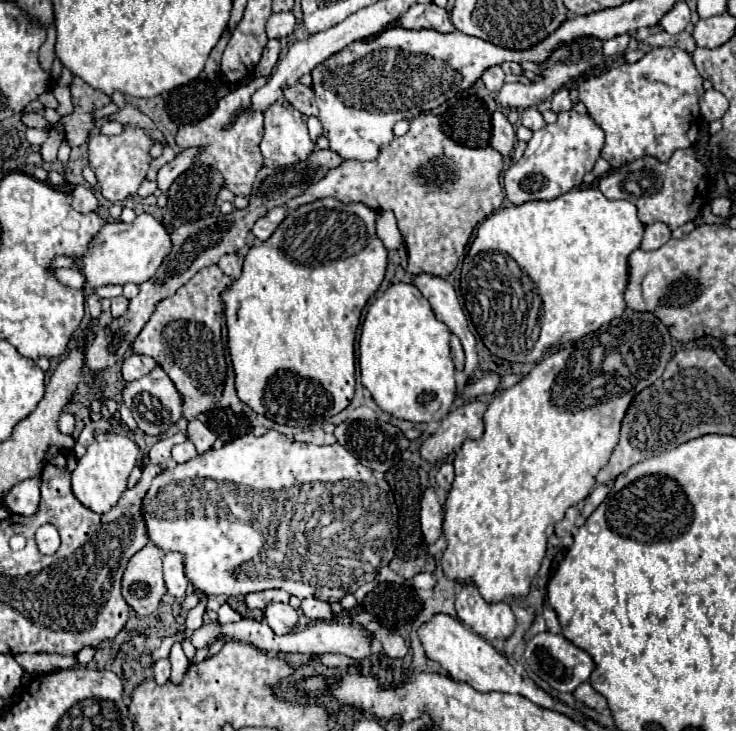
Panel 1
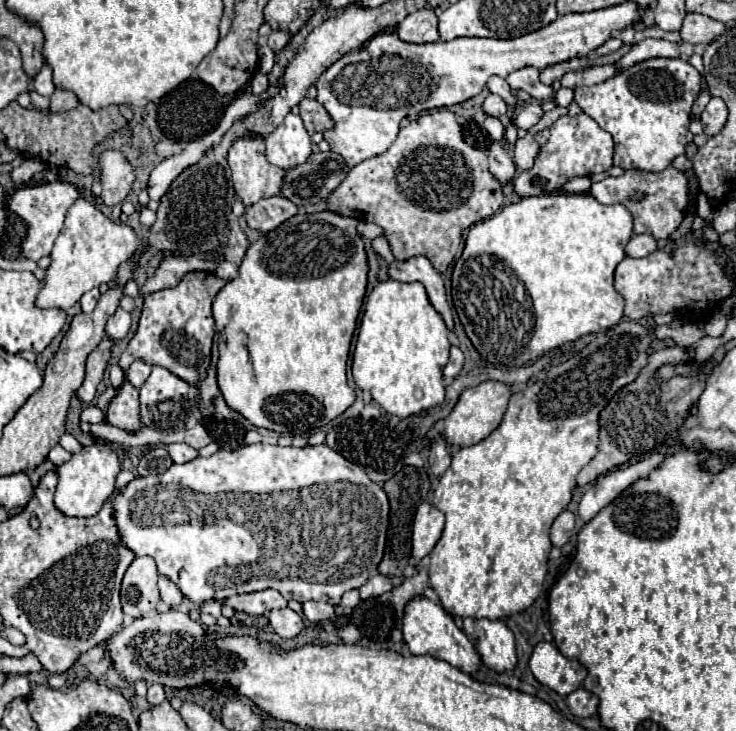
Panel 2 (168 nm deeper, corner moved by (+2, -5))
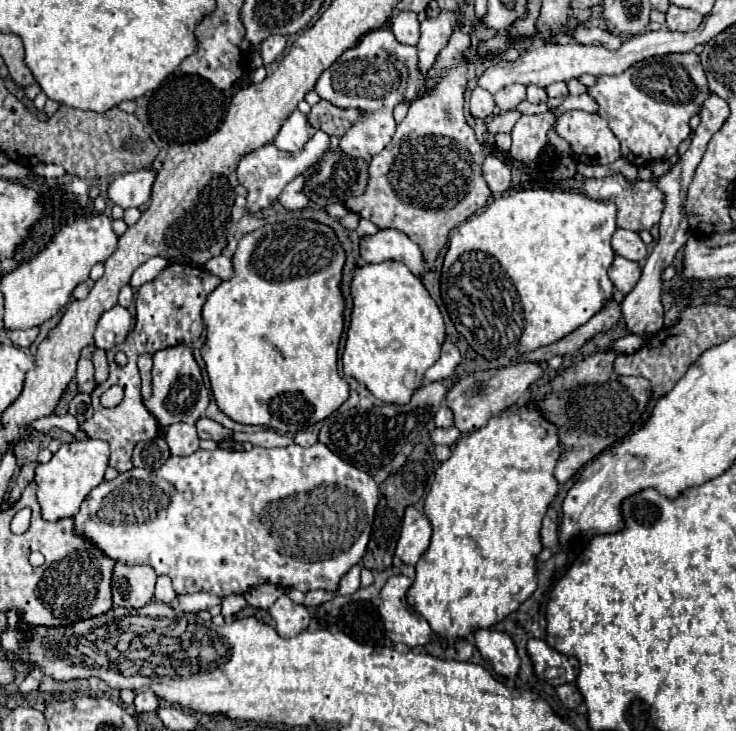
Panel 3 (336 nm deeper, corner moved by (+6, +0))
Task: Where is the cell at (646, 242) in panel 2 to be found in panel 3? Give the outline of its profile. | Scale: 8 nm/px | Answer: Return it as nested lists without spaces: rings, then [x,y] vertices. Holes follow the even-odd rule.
[[[616,229],[612,235],[612,249],[616,255],[632,259],[632,261],[644,261],[646,259],[646,245],[638,237],[636,231]]]

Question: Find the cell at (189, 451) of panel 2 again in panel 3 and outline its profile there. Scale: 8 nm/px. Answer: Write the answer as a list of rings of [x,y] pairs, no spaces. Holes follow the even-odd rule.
[[[174,423],[166,429],[166,441],[170,445],[172,455],[192,455],[198,449],[196,427],[188,423]]]

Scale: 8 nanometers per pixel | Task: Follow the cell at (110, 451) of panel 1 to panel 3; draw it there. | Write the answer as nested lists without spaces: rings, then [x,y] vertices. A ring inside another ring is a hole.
[[[88,439],[88,441],[74,441],[62,445],[46,465],[38,465],[34,473],[34,483],[36,483],[36,497],[42,509],[42,517],[46,521],[74,517],[86,495],[104,481],[108,457],[110,457],[110,449],[106,441]]]

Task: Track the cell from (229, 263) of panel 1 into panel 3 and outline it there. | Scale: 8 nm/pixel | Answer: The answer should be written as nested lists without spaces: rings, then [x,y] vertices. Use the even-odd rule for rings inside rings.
[[[224,255],[212,257],[212,259],[210,259],[210,261],[204,265],[204,269],[206,269],[208,273],[212,273],[212,275],[220,277],[220,279],[230,279],[230,277],[234,275],[232,261],[230,261],[228,257],[224,257]]]

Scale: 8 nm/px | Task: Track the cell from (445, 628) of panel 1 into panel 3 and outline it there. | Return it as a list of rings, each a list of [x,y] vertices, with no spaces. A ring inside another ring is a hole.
[[[392,575],[380,589],[380,607],[378,613],[384,623],[386,635],[394,643],[406,647],[426,645],[432,639],[428,621],[414,613],[406,601],[406,591],[410,589],[412,579],[406,575]]]

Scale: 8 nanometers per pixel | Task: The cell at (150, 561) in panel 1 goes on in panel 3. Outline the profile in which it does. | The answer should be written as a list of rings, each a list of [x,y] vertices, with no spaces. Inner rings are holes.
[[[116,563],[112,573],[114,605],[140,609],[154,597],[156,573],[150,565],[124,565]]]

